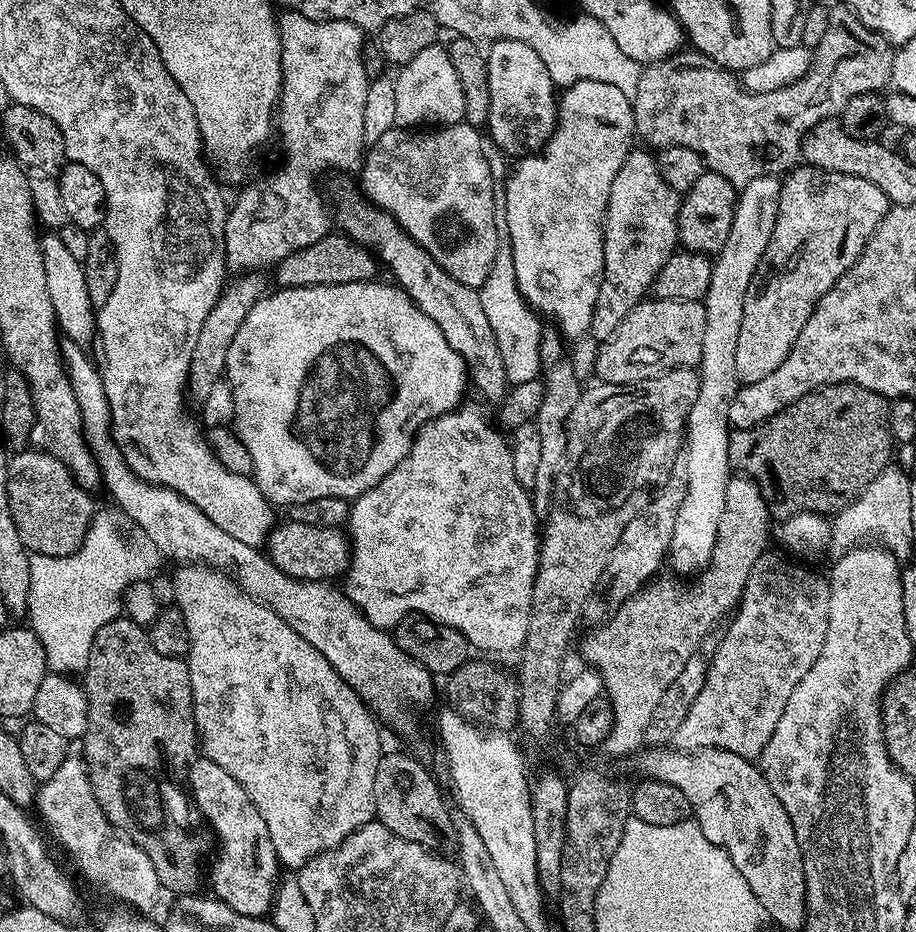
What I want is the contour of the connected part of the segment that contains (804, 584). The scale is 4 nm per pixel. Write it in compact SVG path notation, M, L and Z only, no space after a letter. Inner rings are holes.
M768 550L754 562L746 590L731 617L732 625L725 630L716 653L711 653L705 686L671 737L671 743L677 749L697 752L700 748L721 748L730 754L759 757L766 742L770 742L770 734L774 734L774 726L778 726L778 718L782 718L782 710L786 710L786 702L790 702L790 694L794 694L794 686L798 686L798 682L806 678L810 666L818 662L822 642L826 642L826 626L830 622L830 586L823 575L803 568L800 565L803 563L780 556Z

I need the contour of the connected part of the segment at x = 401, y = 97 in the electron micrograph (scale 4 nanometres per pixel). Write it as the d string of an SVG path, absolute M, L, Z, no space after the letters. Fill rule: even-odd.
M439 43L426 46L418 58L403 65L399 72L400 77L395 77L392 93L399 127L416 130L421 126L447 126L464 120L466 98L462 94L462 82L458 82L458 70L454 70L447 47Z

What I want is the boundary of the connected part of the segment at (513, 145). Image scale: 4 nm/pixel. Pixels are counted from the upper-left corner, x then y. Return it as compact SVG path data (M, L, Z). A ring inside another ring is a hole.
M493 40L486 55L490 82L487 135L489 132L493 142L511 158L527 156L530 150L543 148L556 128L558 88L553 84L542 58L538 58L526 42L517 40Z

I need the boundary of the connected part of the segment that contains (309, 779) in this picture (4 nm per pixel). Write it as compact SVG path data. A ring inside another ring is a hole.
M180 564L177 569L172 576L172 596L176 599L173 600L174 607L181 612L188 631L186 663L190 674L192 713L196 723L199 751L218 762L218 766L238 778L238 782L242 782L242 788L246 790L246 794L250 794L250 800L254 802L254 806L258 806L258 814L262 814L262 819L266 822L266 830L270 830L270 842L274 842L276 857L281 865L285 869L299 870L307 860L313 860L320 852L337 848L346 837L354 834L354 830L374 819L374 774L378 774L378 762L382 755L381 725L359 694L337 674L330 662L326 662L322 653L310 646L310 642L306 642L306 638L302 638L298 630L291 628L278 614L274 614L274 610L270 610L262 601L255 600L249 592L244 591L227 571L206 564Z

